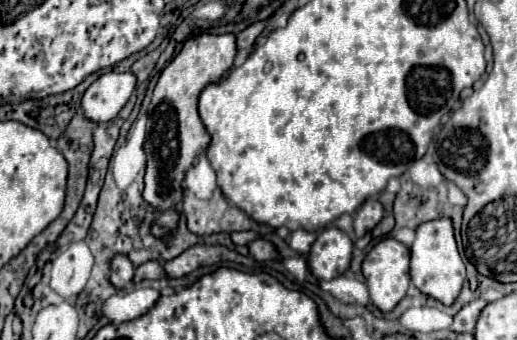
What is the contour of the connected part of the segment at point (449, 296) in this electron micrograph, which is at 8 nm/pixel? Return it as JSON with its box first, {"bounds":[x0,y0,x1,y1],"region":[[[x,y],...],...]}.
{"bounds":[411,217,465,305],"region":[[[449,217],[425,221],[417,227],[417,237],[411,245],[411,281],[421,293],[441,301],[443,305],[451,305],[457,299],[465,281],[465,263],[459,255],[453,235],[453,221]]]}

